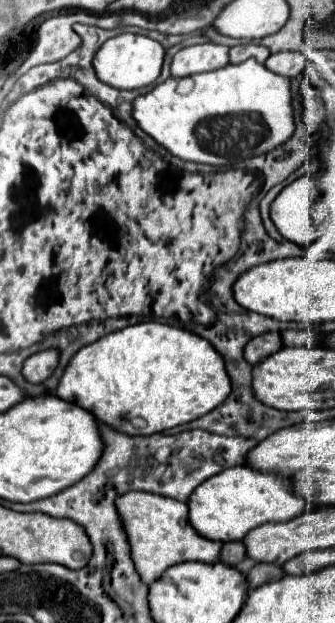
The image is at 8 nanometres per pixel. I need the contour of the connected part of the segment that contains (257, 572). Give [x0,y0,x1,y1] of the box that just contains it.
[247,563,285,589]

